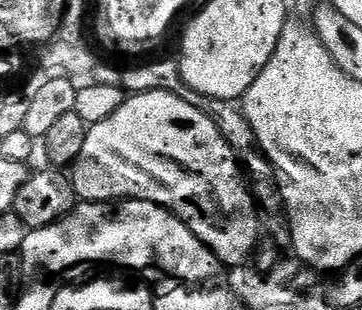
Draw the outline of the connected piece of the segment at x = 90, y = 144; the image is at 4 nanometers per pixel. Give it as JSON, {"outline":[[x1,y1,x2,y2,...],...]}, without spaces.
{"outline":[[175,92,129,95,106,122,91,125,85,134,82,152,71,165,70,179,72,189,84,202,145,200,162,206,175,214,228,270,247,265,256,243,262,240,260,213,239,160,230,150,226,138,218,134,218,126]]}

